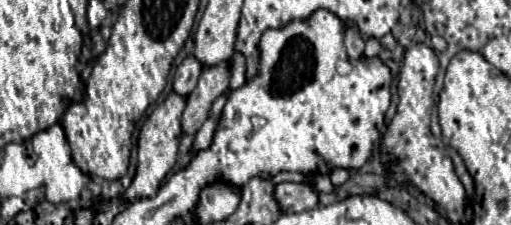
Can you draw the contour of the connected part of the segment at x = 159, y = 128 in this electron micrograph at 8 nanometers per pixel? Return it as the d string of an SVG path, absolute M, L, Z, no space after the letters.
M171 93L141 125L141 133L139 133L139 151L137 151L137 171L135 177L129 185L129 189L123 193L125 203L133 203L139 201L141 197L155 197L157 189L161 187L165 175L171 171L171 167L175 165L177 159L177 147L179 147L179 135L181 135L181 113L185 107L185 97L179 97L175 93Z

